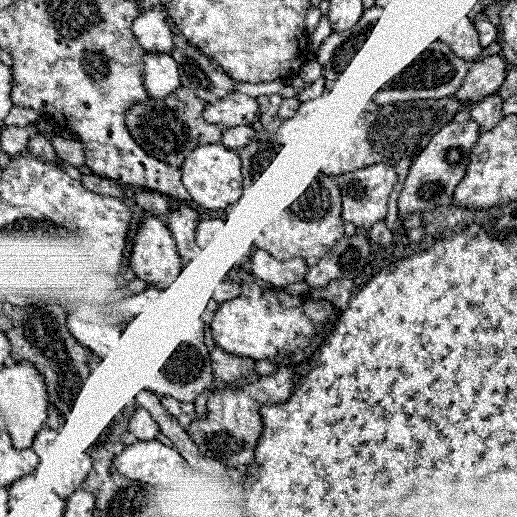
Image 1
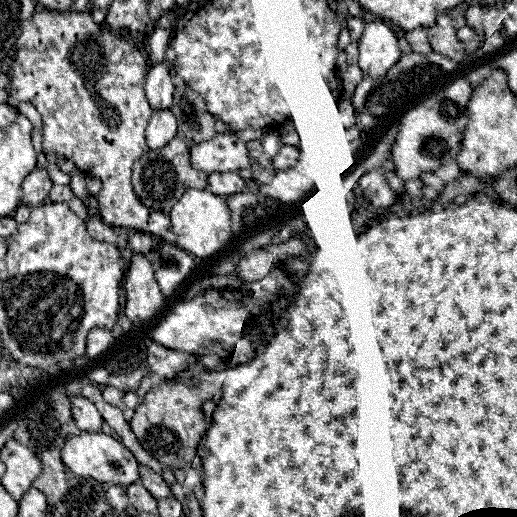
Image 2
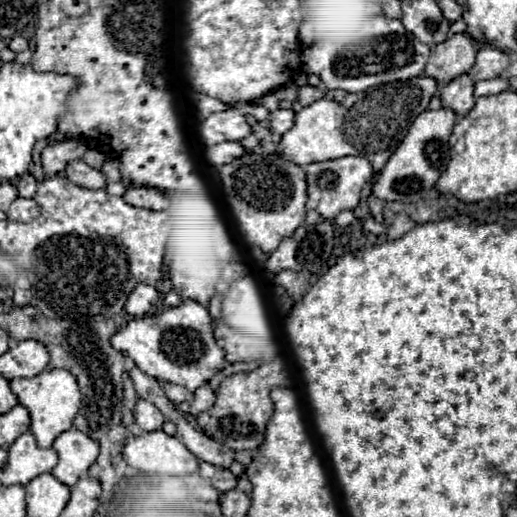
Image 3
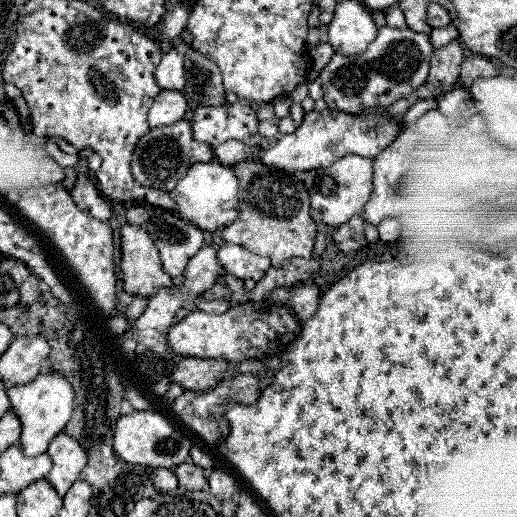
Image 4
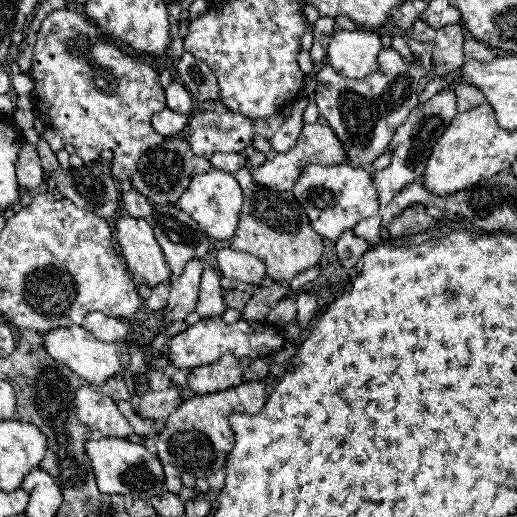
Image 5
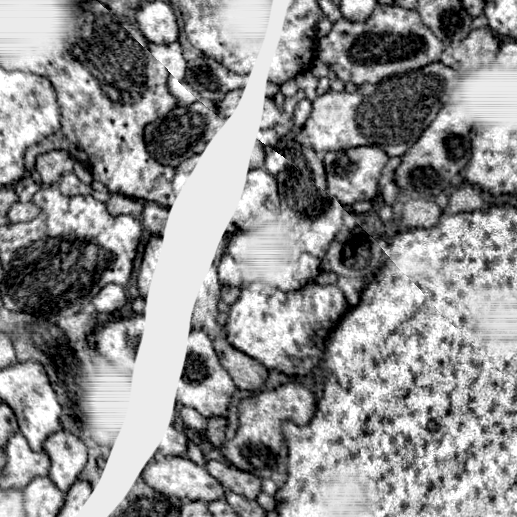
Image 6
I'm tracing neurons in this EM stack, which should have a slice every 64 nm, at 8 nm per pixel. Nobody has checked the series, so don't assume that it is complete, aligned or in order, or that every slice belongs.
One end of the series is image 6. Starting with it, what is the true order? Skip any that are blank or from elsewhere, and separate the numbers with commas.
6, 3, 1, 2, 4, 5

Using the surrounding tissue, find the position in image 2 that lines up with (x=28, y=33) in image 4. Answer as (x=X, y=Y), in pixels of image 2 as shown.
(x=34, y=49)

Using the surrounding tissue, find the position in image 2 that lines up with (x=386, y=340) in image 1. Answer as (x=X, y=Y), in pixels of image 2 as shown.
(x=377, y=295)

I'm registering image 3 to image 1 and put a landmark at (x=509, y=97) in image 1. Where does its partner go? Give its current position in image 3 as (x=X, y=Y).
(x=476, y=81)

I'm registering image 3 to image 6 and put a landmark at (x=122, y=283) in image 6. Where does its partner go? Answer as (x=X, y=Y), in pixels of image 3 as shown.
(x=156, y=280)

